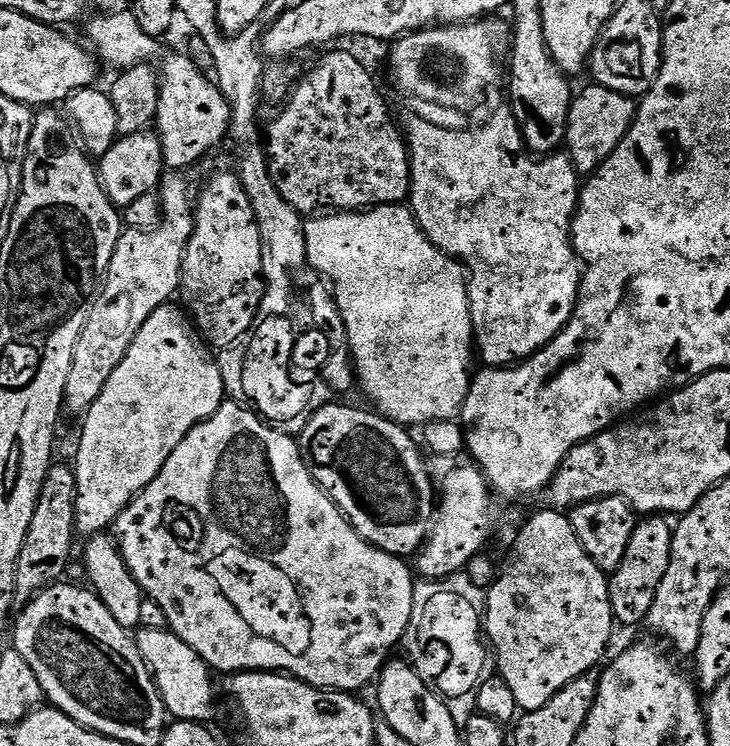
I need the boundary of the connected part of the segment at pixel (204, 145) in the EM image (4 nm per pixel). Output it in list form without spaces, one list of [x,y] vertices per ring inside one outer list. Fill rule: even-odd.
[[[187,54],[168,56],[158,64],[160,97],[154,125],[160,137],[164,163],[172,170],[188,170],[211,148],[225,142],[231,126],[231,108],[216,84],[203,75]]]

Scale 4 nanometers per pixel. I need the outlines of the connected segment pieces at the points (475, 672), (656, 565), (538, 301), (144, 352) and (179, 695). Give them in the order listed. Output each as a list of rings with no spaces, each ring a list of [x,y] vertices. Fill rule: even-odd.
[[[466,574],[449,576],[446,580],[421,579],[414,590],[414,606],[402,641],[402,648],[408,651],[407,659],[422,678],[424,685],[444,701],[454,722],[461,726],[473,716],[476,691],[486,676],[486,671],[484,672],[486,640],[482,635],[482,612],[479,607],[476,609],[476,599],[479,596],[481,599],[482,590]]]
[[[652,514],[641,519],[636,525],[634,534],[630,534],[630,546],[626,546],[626,554],[622,554],[622,562],[611,573],[608,582],[608,593],[610,594],[610,606],[612,607],[612,618],[617,625],[625,624],[632,628],[635,624],[643,625],[650,614],[650,606],[654,606],[654,598],[658,594],[658,586],[662,586],[662,578],[670,566],[670,550],[672,549],[672,534],[674,531],[671,523],[667,524],[665,517],[660,514]]]
[[[501,106],[481,128],[472,128],[469,132],[451,132],[448,128],[439,128],[428,120],[412,120],[406,124],[406,139],[408,141],[408,155],[412,158],[412,190],[410,193],[410,207],[416,215],[420,229],[447,256],[453,256],[464,265],[470,277],[468,297],[472,303],[472,335],[478,356],[485,361],[485,365],[502,368],[523,362],[528,357],[545,348],[565,326],[572,312],[576,309],[576,302],[580,298],[582,283],[582,265],[577,257],[576,249],[572,247],[572,219],[576,217],[576,210],[580,203],[581,177],[572,160],[566,154],[549,154],[537,158],[528,151],[522,134],[518,130],[518,122],[514,118],[512,109]]]
[[[169,302],[163,304],[146,326],[138,330],[126,358],[118,362],[118,370],[110,374],[110,382],[83,417],[80,449],[76,452],[76,531],[81,537],[91,538],[107,533],[129,504],[162,470],[170,454],[186,438],[192,428],[208,420],[225,403],[226,393],[217,357],[206,347],[194,331],[191,319],[183,307]]]
[[[141,627],[135,633],[134,639],[142,658],[148,664],[148,669],[156,679],[158,690],[168,708],[169,717],[176,720],[208,722],[216,712],[216,688],[212,685],[214,672],[208,667],[208,663],[168,628],[154,630]]]

